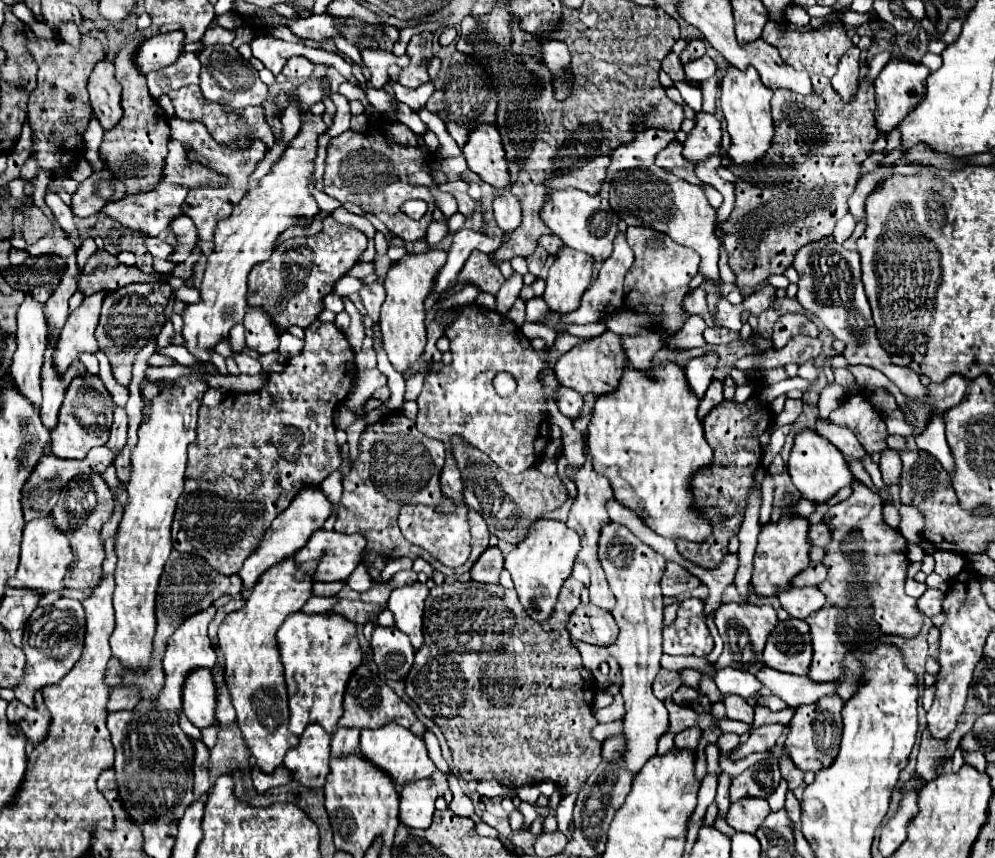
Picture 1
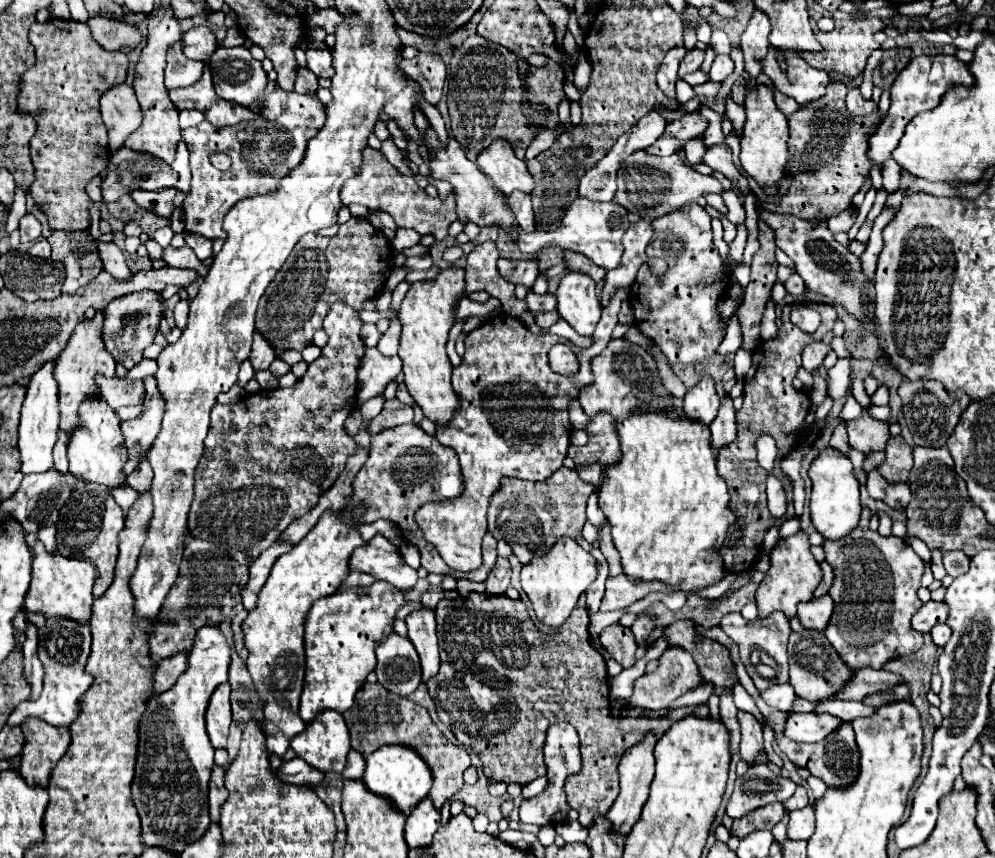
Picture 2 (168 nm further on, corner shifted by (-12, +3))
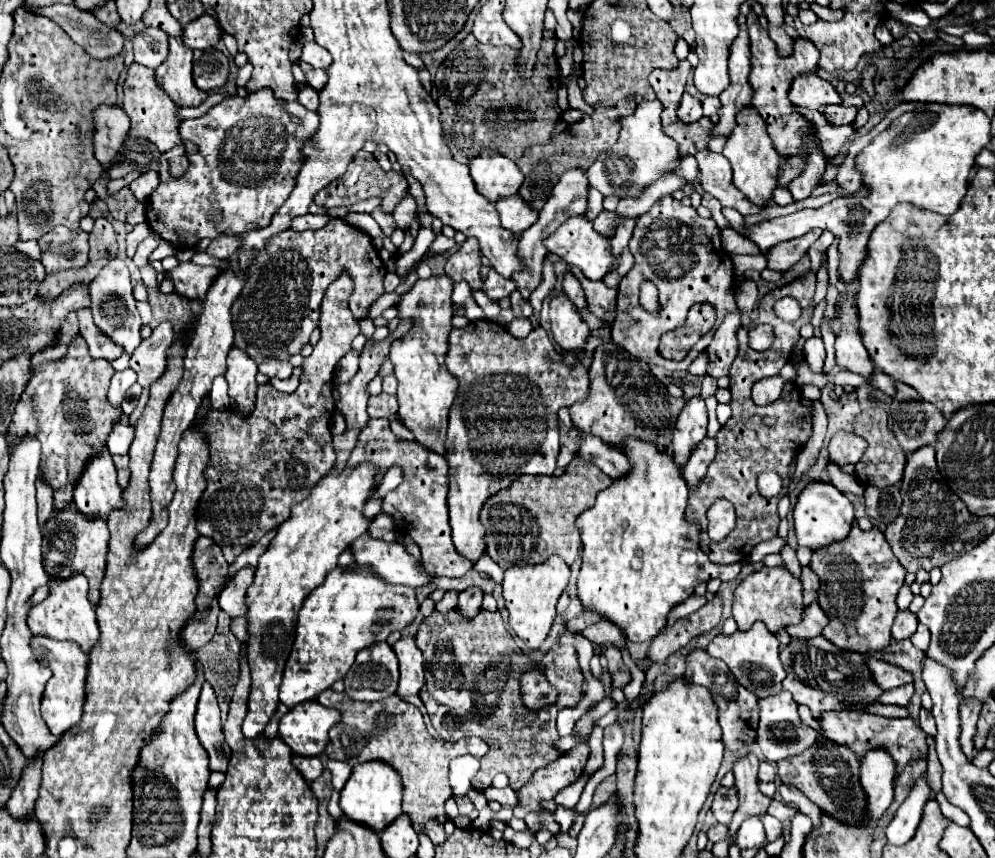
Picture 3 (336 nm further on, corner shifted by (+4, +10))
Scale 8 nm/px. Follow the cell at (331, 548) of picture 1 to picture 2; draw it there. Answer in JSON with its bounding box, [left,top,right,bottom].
[348,535,418,589]

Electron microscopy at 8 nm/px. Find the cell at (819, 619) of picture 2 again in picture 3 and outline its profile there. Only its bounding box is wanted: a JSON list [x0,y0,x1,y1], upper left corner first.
[788,602,828,640]

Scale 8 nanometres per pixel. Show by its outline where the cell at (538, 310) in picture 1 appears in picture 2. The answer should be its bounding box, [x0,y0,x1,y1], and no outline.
[534,311,560,329]

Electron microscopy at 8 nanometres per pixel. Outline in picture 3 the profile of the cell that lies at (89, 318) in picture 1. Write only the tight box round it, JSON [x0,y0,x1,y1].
[8,336,122,510]

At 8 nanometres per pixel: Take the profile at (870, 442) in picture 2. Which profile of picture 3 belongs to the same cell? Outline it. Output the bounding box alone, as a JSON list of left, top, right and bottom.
[830,432,866,466]

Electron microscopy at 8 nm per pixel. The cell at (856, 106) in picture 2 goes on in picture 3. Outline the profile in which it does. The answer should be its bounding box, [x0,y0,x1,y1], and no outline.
[822,104,856,126]

